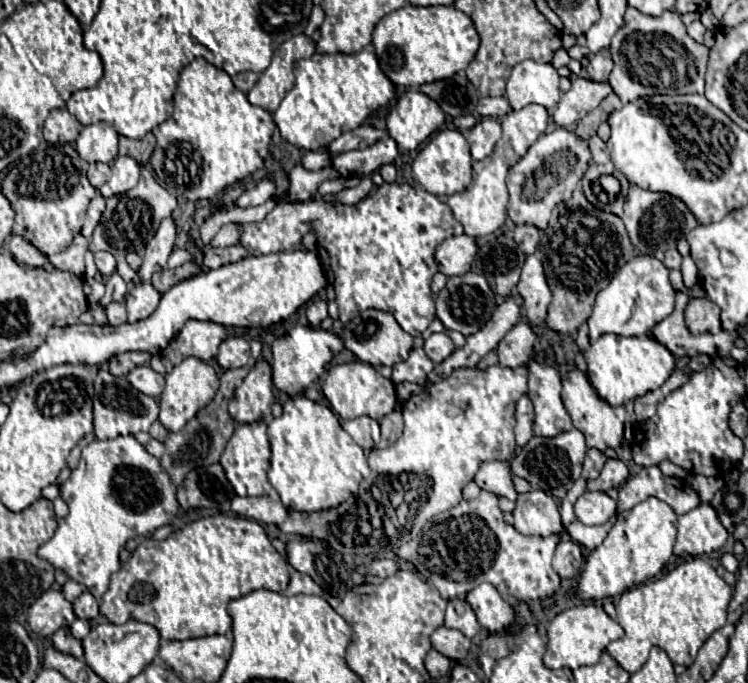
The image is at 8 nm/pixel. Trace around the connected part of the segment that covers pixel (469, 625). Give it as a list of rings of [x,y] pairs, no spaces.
[[[450,600],[448,608],[446,608],[446,622],[448,628],[456,628],[460,630],[464,636],[474,638],[480,630],[480,624],[476,620],[474,610],[470,608],[470,604],[466,600]]]

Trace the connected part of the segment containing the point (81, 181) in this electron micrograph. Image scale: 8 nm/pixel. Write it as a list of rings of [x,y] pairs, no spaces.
[[[48,144],[46,148],[34,150],[30,156],[24,156],[4,178],[2,182],[2,194],[10,200],[14,212],[16,212],[16,224],[14,234],[24,236],[30,240],[42,254],[56,254],[68,248],[72,238],[80,232],[86,208],[90,200],[98,194],[98,190],[88,182],[86,178],[88,162],[84,162],[72,144]]]

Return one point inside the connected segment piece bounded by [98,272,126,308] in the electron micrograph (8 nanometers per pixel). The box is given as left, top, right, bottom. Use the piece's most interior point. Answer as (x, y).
(115, 288)

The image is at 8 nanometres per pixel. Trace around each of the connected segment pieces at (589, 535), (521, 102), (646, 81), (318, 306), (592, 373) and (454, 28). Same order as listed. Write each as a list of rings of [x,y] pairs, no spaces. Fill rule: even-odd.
[[[572,522],[572,524],[566,524],[566,534],[572,540],[576,540],[578,544],[584,544],[585,548],[592,550],[592,548],[596,548],[604,540],[608,528],[610,528],[610,522],[604,524],[602,528],[598,528],[598,526],[584,526],[580,522]],[[600,530],[602,530],[602,534],[598,534]]]
[[[524,60],[514,66],[508,78],[506,98],[514,110],[522,110],[528,104],[540,104],[550,110],[560,98],[558,80],[560,76],[552,64]]]
[[[628,8],[624,26],[612,38],[610,52],[614,70],[608,82],[622,102],[652,94],[704,94],[708,48],[686,34],[686,26],[678,12],[668,10],[662,16],[652,18],[636,8]]]
[[[314,300],[308,310],[306,310],[306,316],[308,316],[308,322],[312,326],[320,326],[320,322],[324,318],[328,318],[328,305],[325,300]]]
[[[604,334],[592,342],[590,350],[584,354],[587,362],[588,378],[600,398],[610,406],[622,406],[646,392],[660,388],[666,378],[676,370],[676,358],[670,350],[660,344],[654,336],[618,336]]]
[[[406,4],[400,10],[394,10],[386,14],[374,30],[372,44],[376,48],[376,56],[380,58],[382,72],[396,84],[404,88],[418,88],[426,82],[436,82],[442,78],[450,78],[460,70],[466,70],[466,66],[472,62],[476,50],[478,50],[478,32],[474,30],[474,22],[466,18],[460,10],[454,6],[414,6]]]

